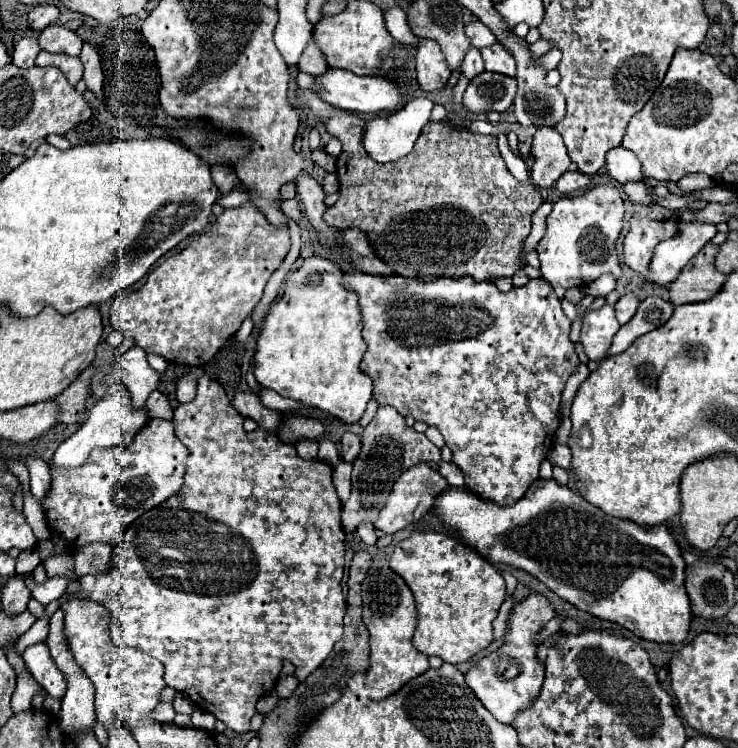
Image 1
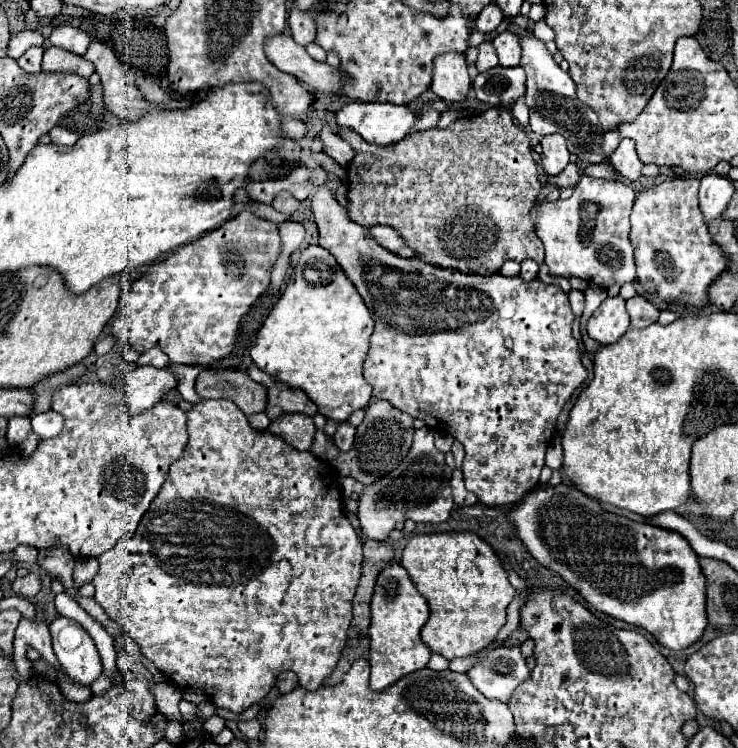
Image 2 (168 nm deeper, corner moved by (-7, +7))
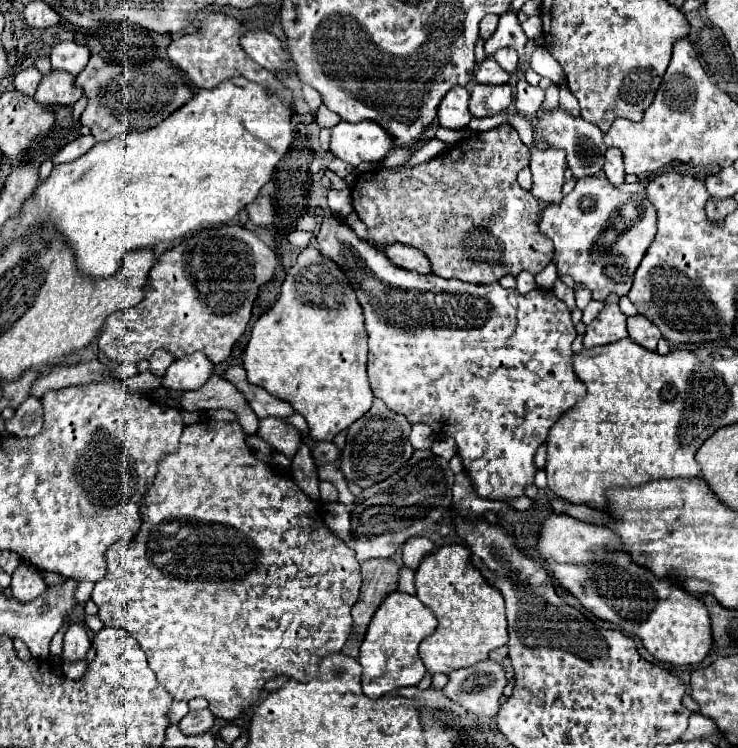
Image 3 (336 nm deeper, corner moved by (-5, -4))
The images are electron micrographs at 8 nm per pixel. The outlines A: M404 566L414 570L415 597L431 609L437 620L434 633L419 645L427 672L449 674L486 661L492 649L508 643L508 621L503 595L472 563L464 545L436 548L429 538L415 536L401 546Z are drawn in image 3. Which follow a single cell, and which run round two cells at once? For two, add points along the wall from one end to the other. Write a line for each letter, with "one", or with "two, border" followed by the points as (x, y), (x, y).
A: two, border (436, 549), (425, 554), (418, 562), (415, 570)

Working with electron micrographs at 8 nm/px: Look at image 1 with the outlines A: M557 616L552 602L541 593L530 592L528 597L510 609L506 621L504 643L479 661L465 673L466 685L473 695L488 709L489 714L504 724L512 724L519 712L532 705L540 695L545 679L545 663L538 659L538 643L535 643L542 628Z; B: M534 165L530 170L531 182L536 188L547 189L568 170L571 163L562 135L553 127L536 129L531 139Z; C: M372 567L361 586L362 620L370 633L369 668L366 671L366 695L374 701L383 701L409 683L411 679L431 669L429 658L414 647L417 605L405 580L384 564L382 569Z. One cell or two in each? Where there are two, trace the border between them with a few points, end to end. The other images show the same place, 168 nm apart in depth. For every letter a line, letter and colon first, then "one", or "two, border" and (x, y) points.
A: one
B: one
C: one

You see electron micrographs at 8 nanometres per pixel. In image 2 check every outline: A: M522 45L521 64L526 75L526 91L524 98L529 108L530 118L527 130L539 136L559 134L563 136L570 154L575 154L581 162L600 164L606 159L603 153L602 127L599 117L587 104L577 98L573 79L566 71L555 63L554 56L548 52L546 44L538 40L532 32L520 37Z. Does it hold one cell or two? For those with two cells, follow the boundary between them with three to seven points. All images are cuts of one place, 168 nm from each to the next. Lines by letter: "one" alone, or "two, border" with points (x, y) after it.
A: one

